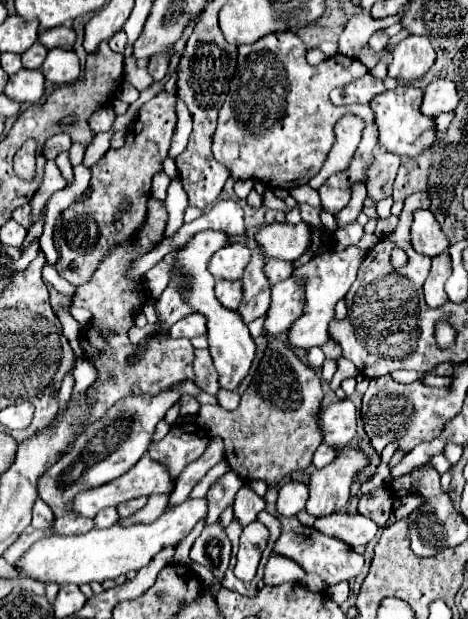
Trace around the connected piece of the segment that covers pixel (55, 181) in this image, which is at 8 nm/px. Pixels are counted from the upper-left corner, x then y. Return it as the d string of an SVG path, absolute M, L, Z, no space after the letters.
M50 160L46 162L44 166L44 180L42 180L42 186L38 188L38 194L36 198L32 200L32 212L30 212L30 224L36 224L40 220L40 214L44 210L44 204L46 200L50 198L50 194L54 194L56 190L62 190L66 186L66 180L62 178L60 170L56 168L56 164Z

